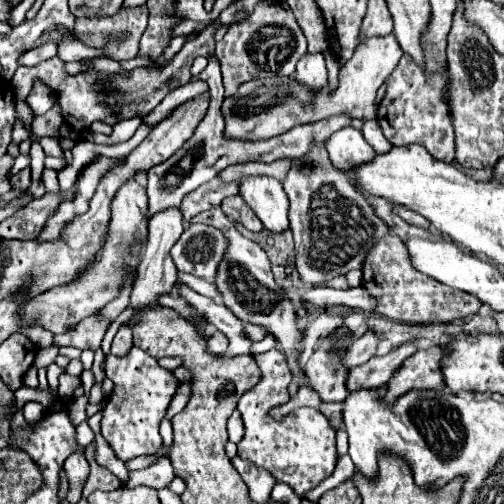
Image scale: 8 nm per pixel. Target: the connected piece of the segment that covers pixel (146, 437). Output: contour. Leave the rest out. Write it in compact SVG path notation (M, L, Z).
M132 346L124 356L108 354L106 376L114 382L114 388L102 416L102 436L114 450L116 458L128 462L140 454L156 454L162 448L158 428L176 392L178 380L172 372L164 370L156 358L138 346Z

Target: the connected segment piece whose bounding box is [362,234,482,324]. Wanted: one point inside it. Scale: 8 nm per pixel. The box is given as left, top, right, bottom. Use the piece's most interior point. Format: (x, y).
(404, 295)

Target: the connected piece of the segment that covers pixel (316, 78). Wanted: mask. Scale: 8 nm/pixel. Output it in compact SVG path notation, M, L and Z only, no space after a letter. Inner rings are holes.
M306 52L296 64L296 78L310 88L322 88L328 82L328 70L324 54Z

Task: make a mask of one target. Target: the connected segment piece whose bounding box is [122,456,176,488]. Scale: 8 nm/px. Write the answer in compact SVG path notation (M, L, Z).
M158 456L154 464L150 464L144 470L132 470L128 472L128 480L122 484L124 488L136 488L140 484L160 484L160 488L166 488L172 478L176 478L174 474L174 466L170 462L168 456Z

